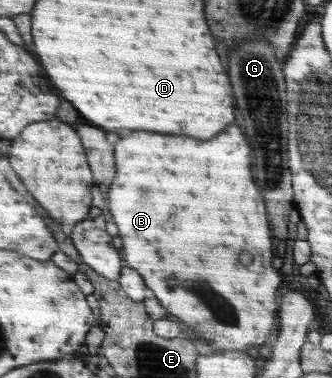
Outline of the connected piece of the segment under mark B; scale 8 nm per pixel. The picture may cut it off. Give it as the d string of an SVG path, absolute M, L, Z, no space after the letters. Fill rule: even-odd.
M229 125L223 133L215 135L209 141L197 141L195 137L187 137L187 135L159 135L159 133L147 133L147 131L135 131L133 135L121 139L117 143L117 165L119 165L119 173L113 181L113 187L109 191L109 199L107 205L111 209L112 219L115 221L120 230L119 236L124 242L122 249L124 259L127 261L127 267L133 267L141 272L145 278L147 285L154 291L155 297L161 302L171 318L179 318L183 323L187 324L195 337L207 340L207 343L214 351L223 351L231 349L239 349L245 351L251 345L261 345L269 339L269 335L275 331L277 327L277 307L275 307L275 291L281 283L277 271L271 267L271 259L273 259L273 241L271 241L271 231L267 225L267 217L265 217L265 205L263 205L263 197L257 189L257 185L253 183L251 177L251 157L249 157L249 145L245 141L245 135L239 131L237 125ZM247 253L251 255L251 265L243 265L239 261L239 255Z

